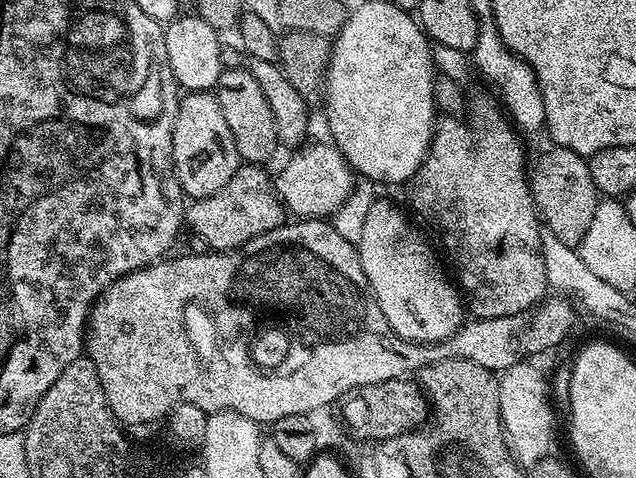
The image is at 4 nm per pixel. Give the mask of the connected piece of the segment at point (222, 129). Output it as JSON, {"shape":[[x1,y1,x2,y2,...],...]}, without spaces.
{"shape":[[186,91,177,105,177,117,173,127,173,172,181,183,181,191,193,200,214,195,231,181,238,167,239,157,235,150,235,138,231,138,231,126,227,126,227,118,223,118,223,110,219,110,216,95,212,91]]}

